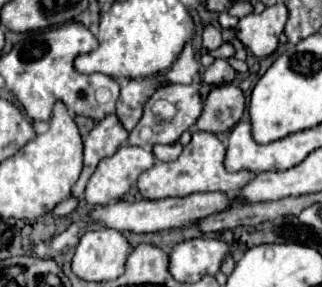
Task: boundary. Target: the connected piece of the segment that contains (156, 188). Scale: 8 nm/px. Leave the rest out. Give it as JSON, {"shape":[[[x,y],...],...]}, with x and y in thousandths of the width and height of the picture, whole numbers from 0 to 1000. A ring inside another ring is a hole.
{"shape":[[[602,460],[590,502],[571,516],[571,530],[553,544],[540,564],[484,564],[466,592],[453,592],[429,620],[429,662],[447,690],[522,690],[522,683],[584,683],[609,669],[702,669],[727,676],[745,662],[745,648],[764,648],[783,634],[789,606],[758,592],[758,599],[702,599],[696,592],[696,530],[702,516],[689,495],[671,481],[658,460]]]}

